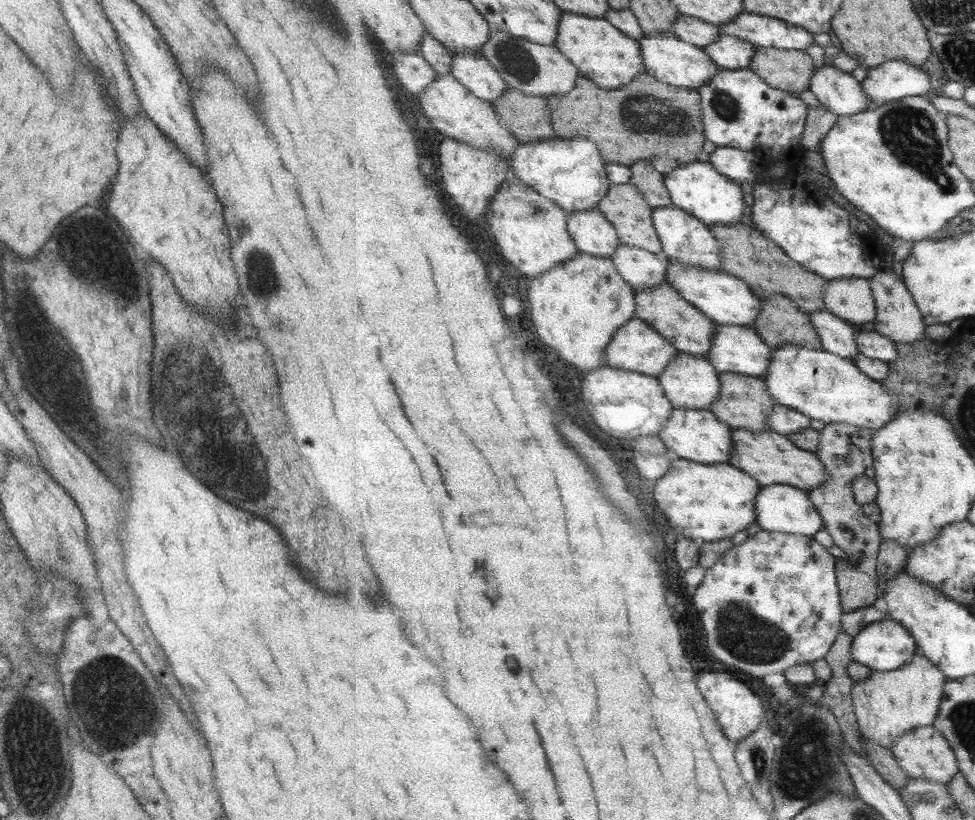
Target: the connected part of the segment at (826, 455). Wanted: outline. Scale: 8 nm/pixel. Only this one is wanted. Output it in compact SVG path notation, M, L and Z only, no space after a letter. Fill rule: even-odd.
M832 422L820 425L821 438L819 452L816 454L825 465L827 482L811 491L810 498L819 510L825 529L833 536L835 544L846 550L855 563L867 560L878 554L882 543L880 525L869 520L863 512L854 494L853 483L865 475L867 468L874 467L874 433L865 427L856 427L847 423Z

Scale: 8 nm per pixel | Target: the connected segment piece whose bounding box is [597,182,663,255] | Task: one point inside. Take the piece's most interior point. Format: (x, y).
(626, 207)

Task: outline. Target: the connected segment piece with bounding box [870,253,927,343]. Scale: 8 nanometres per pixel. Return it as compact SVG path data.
M886 253L880 254L880 264L878 273L870 278L871 288L874 292L874 299L877 307L875 320L875 330L889 337L895 342L913 342L915 339L921 340L925 337L925 324L921 311L907 288L904 279L895 274L893 270L893 260L895 255Z

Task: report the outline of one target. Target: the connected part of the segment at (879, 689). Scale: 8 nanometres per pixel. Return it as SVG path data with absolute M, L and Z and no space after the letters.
M923 653L894 671L873 671L867 680L854 683L852 697L862 736L892 749L899 738L917 727L932 726L942 707L946 674Z

